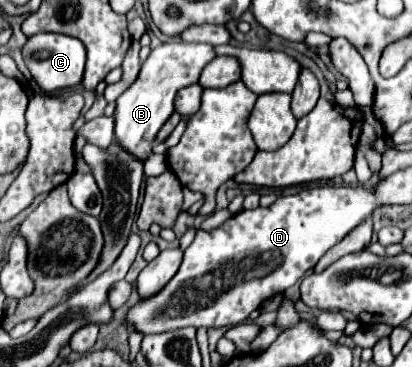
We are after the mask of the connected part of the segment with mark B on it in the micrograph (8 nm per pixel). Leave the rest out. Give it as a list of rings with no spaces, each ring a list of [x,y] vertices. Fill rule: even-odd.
[[[161,44],[151,50],[149,58],[143,62],[139,78],[117,98],[115,108],[115,142],[137,160],[145,162],[153,154],[153,142],[161,126],[173,114],[173,100],[179,88],[191,86],[199,80],[201,70],[213,60],[213,46],[207,44]]]

